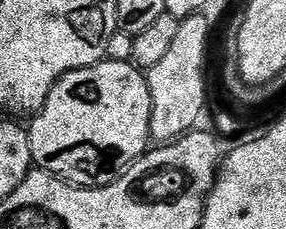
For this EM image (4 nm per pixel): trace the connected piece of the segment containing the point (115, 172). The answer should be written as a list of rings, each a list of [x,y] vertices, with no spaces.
[[[103,60],[85,69],[75,69],[57,81],[40,112],[27,126],[32,163],[37,170],[58,177],[81,189],[97,189],[123,177],[150,148],[152,100],[147,76],[131,61]]]

